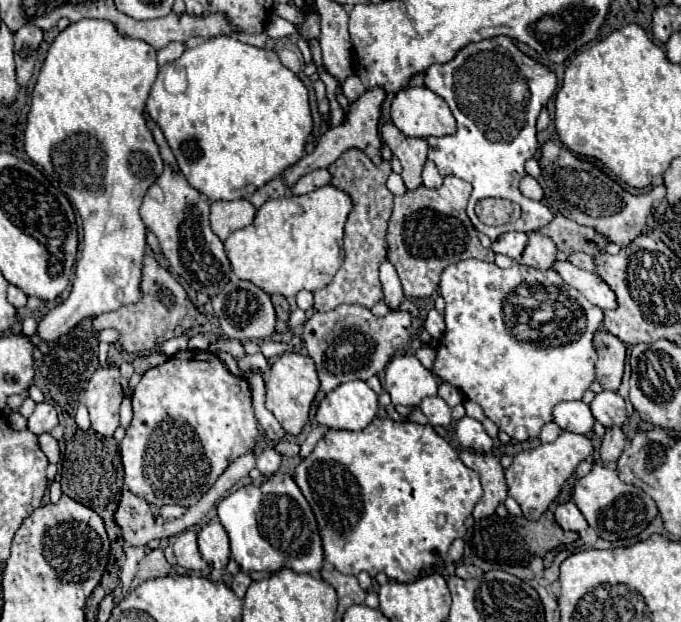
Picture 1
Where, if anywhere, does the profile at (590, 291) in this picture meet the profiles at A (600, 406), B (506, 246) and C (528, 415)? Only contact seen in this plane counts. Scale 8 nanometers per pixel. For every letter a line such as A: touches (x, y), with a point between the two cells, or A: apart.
A: apart
B: apart
C: touches (576, 289)

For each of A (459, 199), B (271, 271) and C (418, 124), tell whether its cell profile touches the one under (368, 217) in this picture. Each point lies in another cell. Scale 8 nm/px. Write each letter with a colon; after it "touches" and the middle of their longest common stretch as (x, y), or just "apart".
A: touches (387, 227)
B: touches (350, 199)
C: apart

